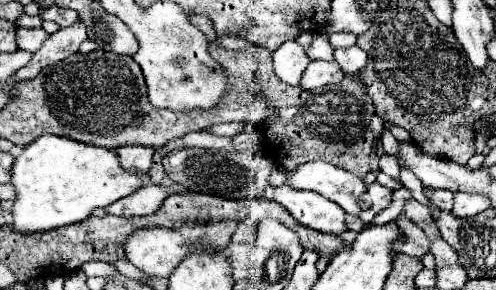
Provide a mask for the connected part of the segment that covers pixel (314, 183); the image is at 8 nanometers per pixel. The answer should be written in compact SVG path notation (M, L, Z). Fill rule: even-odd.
M322 160L306 162L296 170L286 172L284 186L294 190L318 192L324 198L336 202L348 214L360 212L358 196L366 190L364 182L358 176Z

